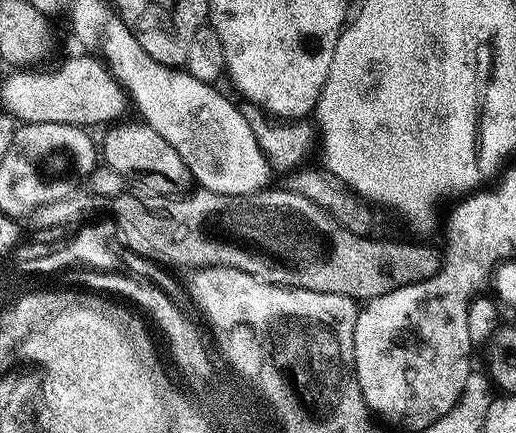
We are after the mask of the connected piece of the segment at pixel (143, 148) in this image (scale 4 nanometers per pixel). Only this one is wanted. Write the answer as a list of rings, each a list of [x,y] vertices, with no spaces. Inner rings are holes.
[[[144,122],[125,123],[114,123],[108,129],[110,132],[99,140],[99,152],[103,157],[104,167],[115,170],[118,176],[144,188],[149,194],[180,196],[188,193],[191,188],[189,170],[174,147]]]

